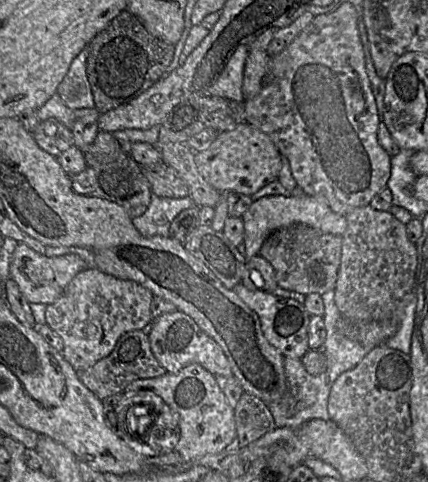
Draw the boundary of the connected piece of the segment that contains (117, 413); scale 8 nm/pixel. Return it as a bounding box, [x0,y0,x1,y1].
[107,392,164,429]

